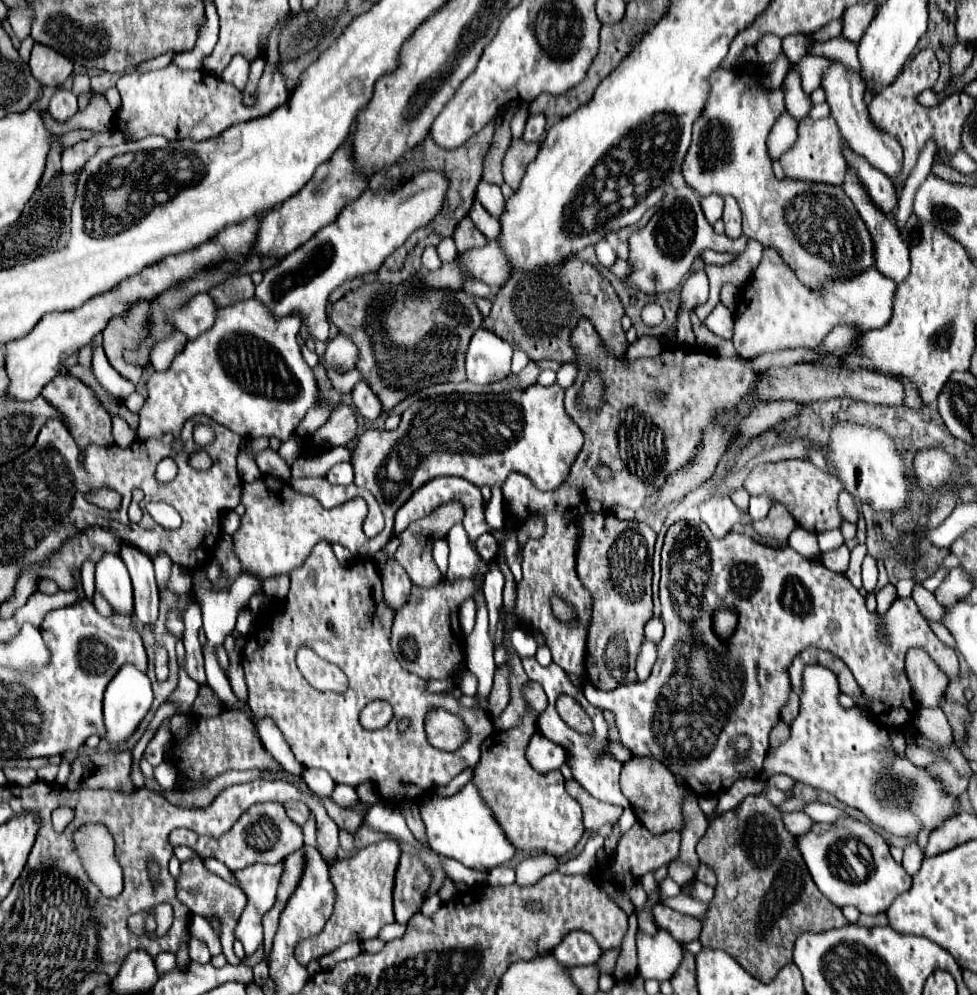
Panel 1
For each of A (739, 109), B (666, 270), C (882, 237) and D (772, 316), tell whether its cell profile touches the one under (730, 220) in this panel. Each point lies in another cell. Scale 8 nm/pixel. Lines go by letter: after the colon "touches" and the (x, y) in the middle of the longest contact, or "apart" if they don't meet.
A: touches (739, 209)
B: touches (731, 238)
C: apart
D: apart

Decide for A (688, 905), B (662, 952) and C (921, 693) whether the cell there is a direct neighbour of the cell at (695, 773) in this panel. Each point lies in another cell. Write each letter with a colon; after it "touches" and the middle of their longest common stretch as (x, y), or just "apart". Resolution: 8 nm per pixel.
A: apart
B: apart
C: touches (908, 677)

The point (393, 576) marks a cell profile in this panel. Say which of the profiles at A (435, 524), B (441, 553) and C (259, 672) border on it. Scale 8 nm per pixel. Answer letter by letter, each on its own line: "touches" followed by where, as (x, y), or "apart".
A: touches (405, 570)
B: apart
C: touches (383, 592)

